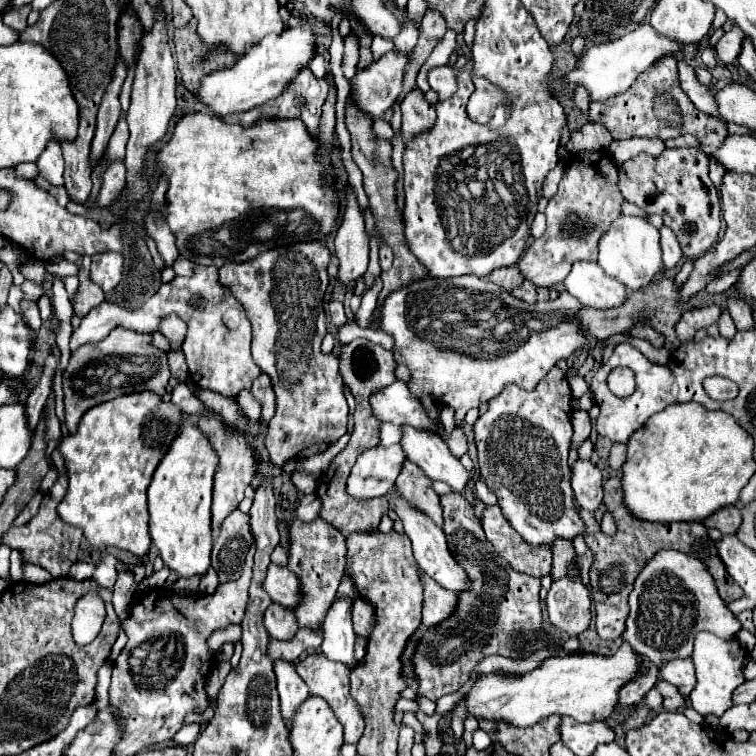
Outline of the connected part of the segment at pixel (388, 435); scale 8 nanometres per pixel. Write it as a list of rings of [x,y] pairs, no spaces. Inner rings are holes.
[[[381,423],[379,425],[379,445],[389,447],[401,441],[401,427],[393,425],[393,423]]]

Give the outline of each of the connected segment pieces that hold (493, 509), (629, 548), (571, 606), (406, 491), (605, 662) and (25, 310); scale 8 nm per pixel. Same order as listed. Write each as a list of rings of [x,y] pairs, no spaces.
[[[487,505],[483,509],[483,531],[487,541],[493,545],[497,555],[501,555],[517,573],[525,573],[531,577],[551,575],[551,549],[549,547],[531,547],[501,515],[497,505]]]
[[[611,477],[605,481],[603,489],[605,489],[605,497],[603,503],[607,507],[607,511],[613,515],[615,525],[617,525],[617,533],[613,537],[607,537],[603,533],[595,533],[595,535],[587,535],[587,545],[593,551],[593,565],[589,571],[591,577],[591,591],[593,591],[593,601],[595,601],[595,625],[597,625],[597,633],[601,639],[621,639],[623,631],[625,631],[625,621],[629,617],[629,605],[627,605],[627,597],[633,589],[633,581],[637,577],[637,573],[641,571],[641,567],[651,559],[651,555],[655,555],[661,549],[677,549],[689,555],[695,555],[699,561],[703,561],[707,565],[707,569],[711,571],[715,585],[719,589],[719,595],[725,603],[735,601],[739,597],[743,597],[741,587],[737,587],[737,583],[733,583],[733,579],[729,577],[729,573],[725,571],[725,565],[721,563],[717,549],[715,549],[715,541],[709,539],[707,529],[701,521],[689,521],[689,523],[641,523],[637,519],[631,519],[629,511],[625,511],[623,505],[623,491],[621,491],[621,479],[619,477]]]
[[[575,556],[573,563],[577,567],[577,575],[573,579],[565,575],[553,581],[545,603],[547,603],[549,621],[563,633],[577,637],[589,627],[591,599],[589,599],[589,589],[581,581],[579,557]]]
[[[405,459],[395,485],[399,489],[399,495],[409,499],[413,507],[425,511],[437,525],[443,525],[439,495],[433,491],[433,479],[429,479],[415,463],[409,463],[409,459]]]
[[[623,641],[619,651],[611,657],[601,657],[601,655],[565,655],[565,657],[549,657],[545,661],[541,661],[539,667],[535,667],[533,671],[527,673],[481,673],[477,675],[473,687],[469,693],[463,695],[465,701],[465,711],[467,717],[475,717],[477,721],[487,719],[487,721],[499,721],[499,723],[509,723],[513,727],[525,729],[525,727],[533,727],[535,723],[539,723],[541,719],[549,717],[549,715],[569,715],[575,721],[581,723],[589,723],[589,721],[605,721],[615,703],[617,703],[617,691],[631,679],[635,679],[641,673],[641,665],[633,653],[629,643]]]
[[[23,299],[23,301],[21,301],[21,315],[23,315],[23,319],[29,323],[31,329],[39,331],[39,327],[41,327],[41,317],[39,317],[39,309],[37,309],[37,303],[35,303],[35,301]]]

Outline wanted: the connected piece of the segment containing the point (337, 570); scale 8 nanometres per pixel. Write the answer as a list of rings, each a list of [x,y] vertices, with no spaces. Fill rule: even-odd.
[[[295,519],[289,531],[291,531],[291,551],[289,551],[287,567],[297,575],[301,585],[301,601],[291,611],[297,617],[299,627],[319,631],[329,607],[333,605],[337,587],[345,573],[345,565],[347,565],[345,537],[341,537],[341,533],[323,519],[315,519],[311,523],[303,523],[301,519]]]

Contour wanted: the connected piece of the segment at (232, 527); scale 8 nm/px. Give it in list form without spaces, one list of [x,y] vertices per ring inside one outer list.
[[[235,509],[221,525],[219,537],[211,551],[211,565],[219,573],[219,581],[233,581],[241,575],[241,565],[249,547],[253,545],[253,533],[249,527],[249,515]]]

